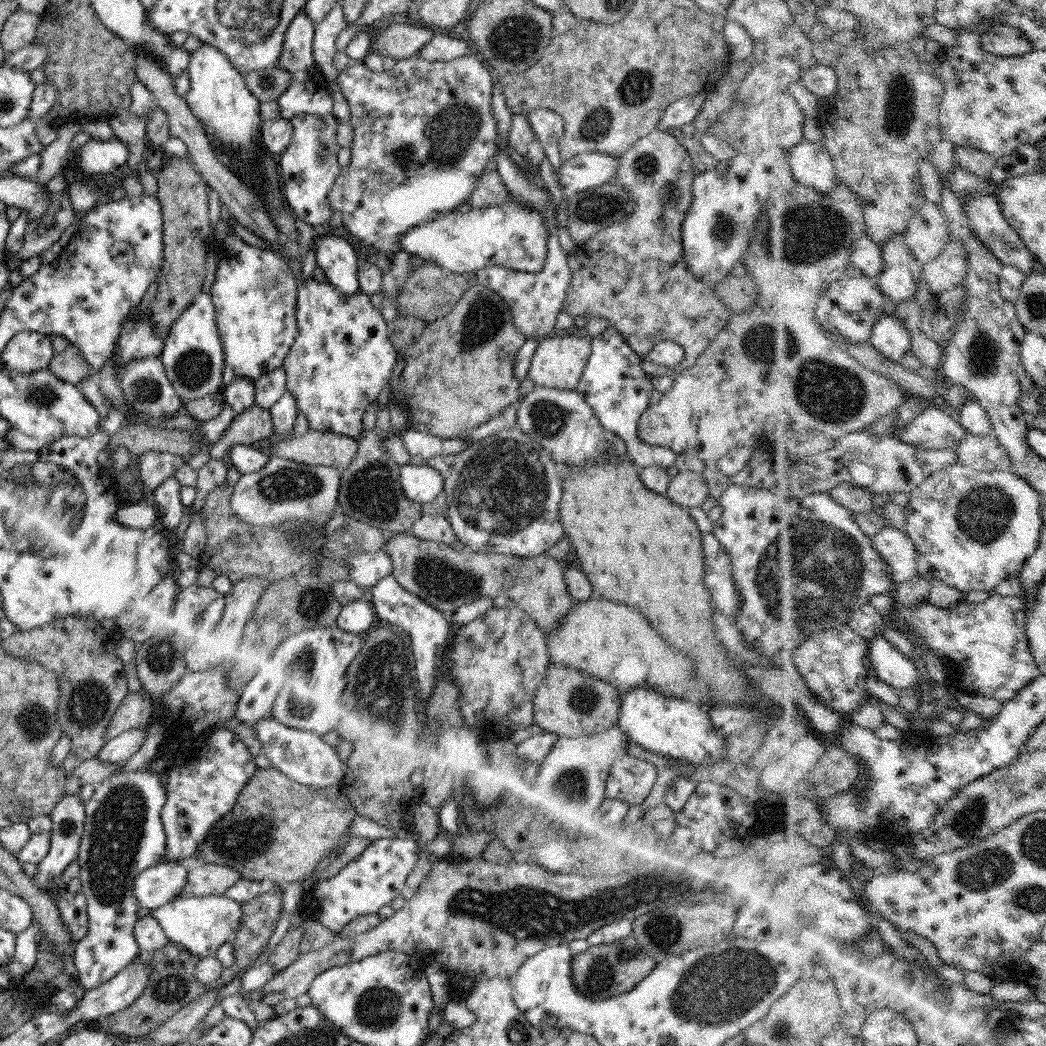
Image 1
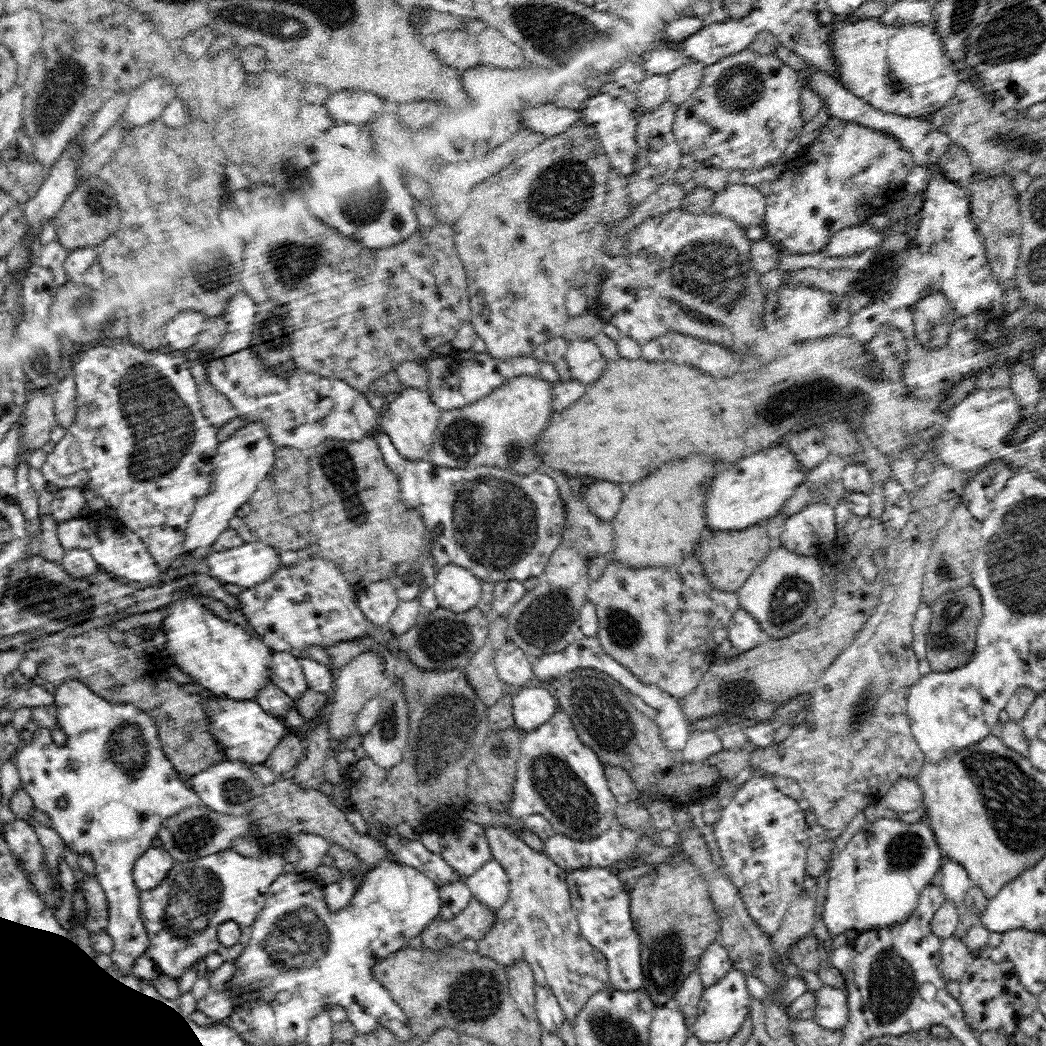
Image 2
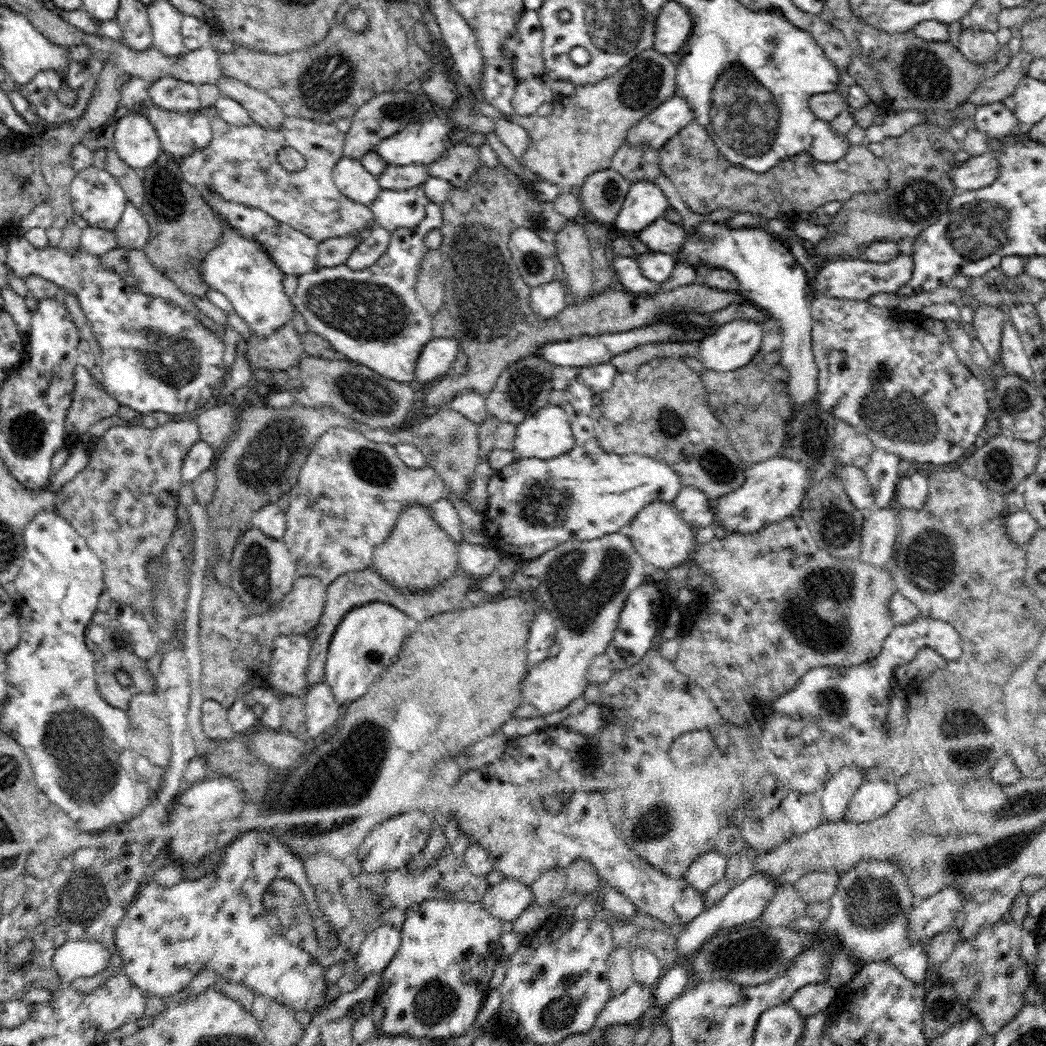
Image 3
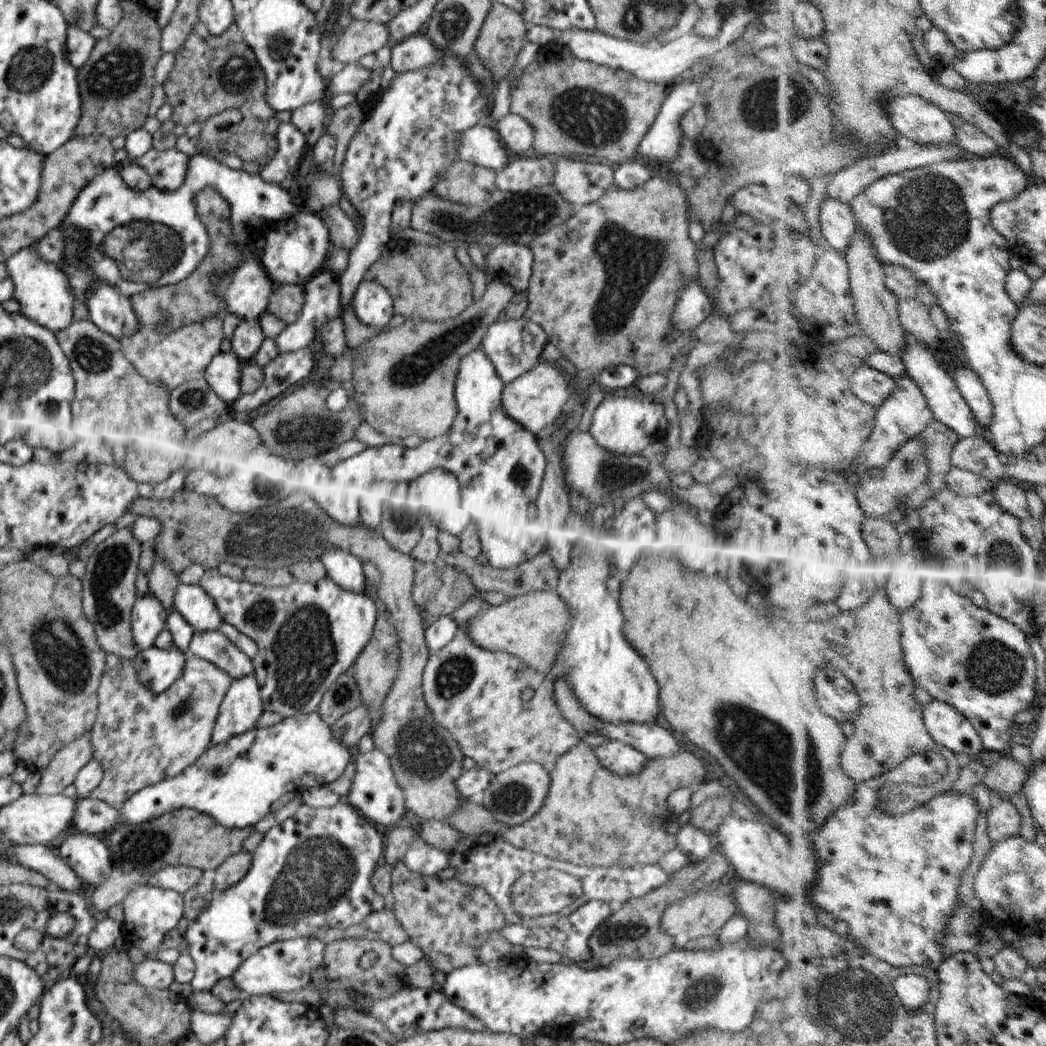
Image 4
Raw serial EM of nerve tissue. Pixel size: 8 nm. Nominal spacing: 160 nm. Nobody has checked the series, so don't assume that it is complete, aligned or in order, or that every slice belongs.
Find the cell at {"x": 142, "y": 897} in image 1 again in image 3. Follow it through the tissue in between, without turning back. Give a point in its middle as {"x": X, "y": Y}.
{"x": 136, "y": 142}

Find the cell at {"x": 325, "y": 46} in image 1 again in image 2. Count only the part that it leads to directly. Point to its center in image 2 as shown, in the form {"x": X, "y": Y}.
{"x": 0, "y": 464}

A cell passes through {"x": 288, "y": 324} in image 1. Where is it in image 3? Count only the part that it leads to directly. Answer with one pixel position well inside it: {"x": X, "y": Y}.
{"x": 767, "y": 276}

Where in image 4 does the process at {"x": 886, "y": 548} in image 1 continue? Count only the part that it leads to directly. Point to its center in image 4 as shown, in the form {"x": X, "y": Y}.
{"x": 905, "y": 586}

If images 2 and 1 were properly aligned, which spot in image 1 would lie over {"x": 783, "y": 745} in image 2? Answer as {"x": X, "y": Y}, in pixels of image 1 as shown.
{"x": 443, "y": 856}

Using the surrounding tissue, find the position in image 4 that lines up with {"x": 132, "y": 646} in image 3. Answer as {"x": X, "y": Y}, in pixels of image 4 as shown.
{"x": 610, "y": 926}

